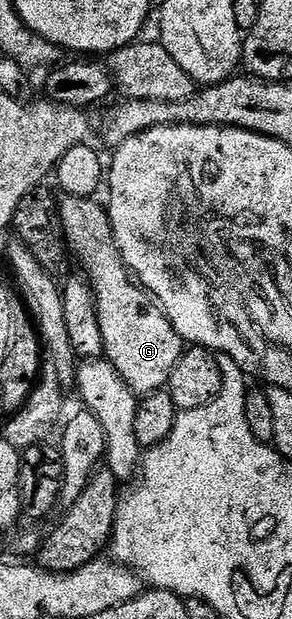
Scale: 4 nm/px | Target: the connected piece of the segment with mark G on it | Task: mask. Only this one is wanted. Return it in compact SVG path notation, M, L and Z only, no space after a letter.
M66 197L61 200L58 208L58 218L62 221L62 234L67 248L74 250L76 258L82 262L85 278L89 280L90 290L94 292L94 305L98 308L98 324L100 333L104 337L104 349L106 362L112 364L116 373L124 377L124 381L134 394L139 397L153 395L155 391L163 390L169 384L170 374L180 361L184 344L181 337L172 329L166 315L158 310L149 295L143 291L137 282L131 277L122 259L118 256L118 247L114 244L114 234L110 229L110 219L105 206L102 207L93 198L75 199Z

